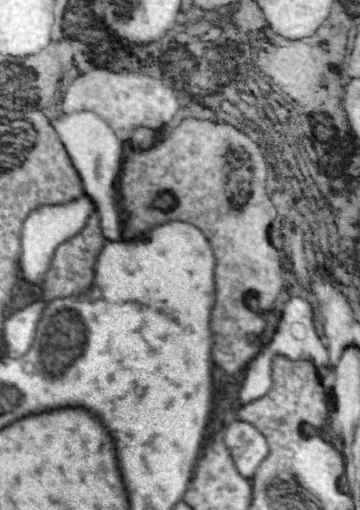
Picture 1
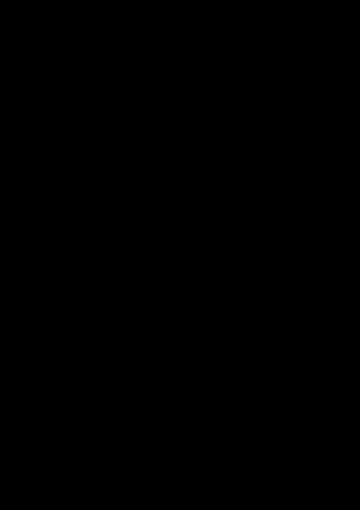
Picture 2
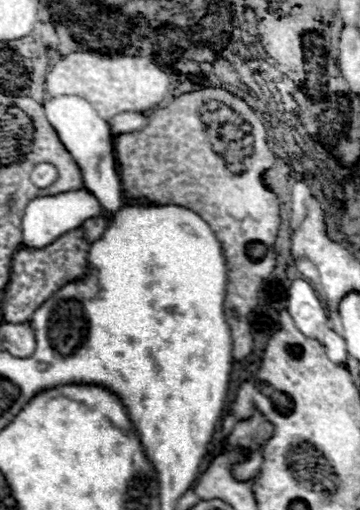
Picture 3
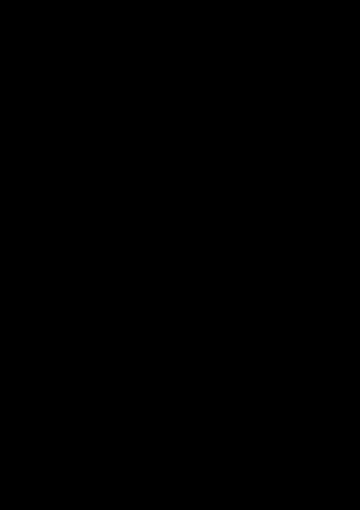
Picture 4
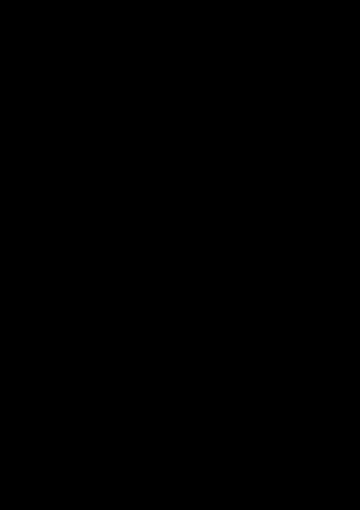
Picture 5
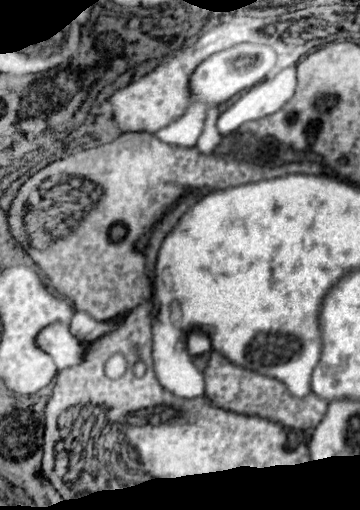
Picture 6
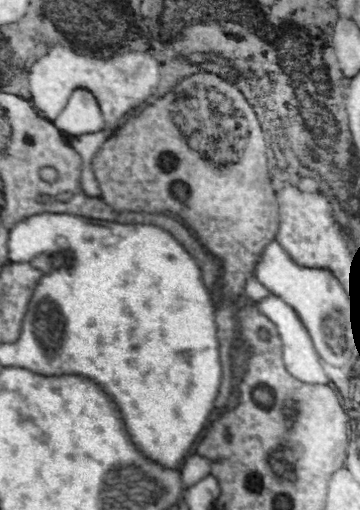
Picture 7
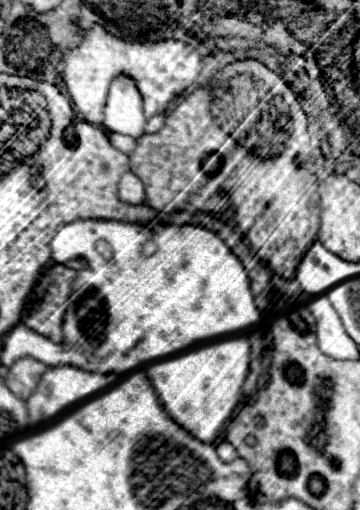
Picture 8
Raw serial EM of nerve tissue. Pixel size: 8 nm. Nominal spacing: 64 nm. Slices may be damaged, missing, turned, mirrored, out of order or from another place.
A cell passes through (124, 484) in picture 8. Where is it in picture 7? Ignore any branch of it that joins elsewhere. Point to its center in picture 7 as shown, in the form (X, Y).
(71, 489)

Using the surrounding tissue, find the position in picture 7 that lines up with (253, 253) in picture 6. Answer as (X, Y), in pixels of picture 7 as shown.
(144, 324)

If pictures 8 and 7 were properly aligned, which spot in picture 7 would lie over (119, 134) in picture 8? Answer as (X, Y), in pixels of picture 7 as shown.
(78, 135)

